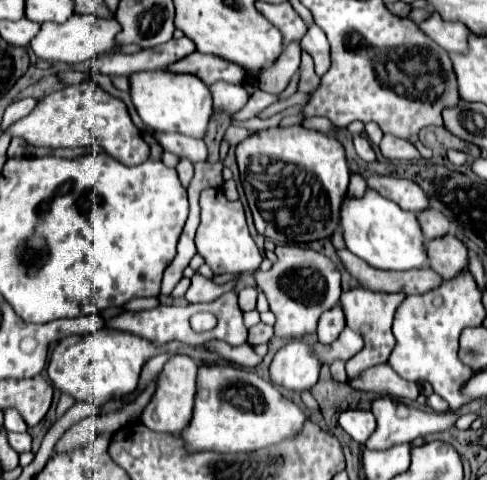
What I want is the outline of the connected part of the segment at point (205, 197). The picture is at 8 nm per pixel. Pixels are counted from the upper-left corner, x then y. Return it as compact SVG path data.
M207 188L199 194L199 206L201 222L197 228L197 254L205 260L205 264L215 274L241 274L257 270L263 258L249 234L243 204L239 200L229 202L221 188Z

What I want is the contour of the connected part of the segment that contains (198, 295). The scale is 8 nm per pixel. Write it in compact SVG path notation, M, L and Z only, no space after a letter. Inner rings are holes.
M195 274L195 276L191 278L191 286L189 286L187 294L185 294L185 300L187 300L189 304L193 304L193 302L213 302L213 300L217 300L221 294L235 290L235 286L237 286L237 278L231 280L231 282L227 282L227 284L217 286L213 280L207 280L207 278Z

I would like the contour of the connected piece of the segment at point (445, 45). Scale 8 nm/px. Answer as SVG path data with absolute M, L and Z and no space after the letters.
M431 12L431 16L419 24L419 30L447 52L463 52L463 48L467 48L469 30L463 24L445 22L437 12Z

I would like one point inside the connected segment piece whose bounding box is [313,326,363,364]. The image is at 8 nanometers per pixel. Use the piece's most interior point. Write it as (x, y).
(349, 342)

